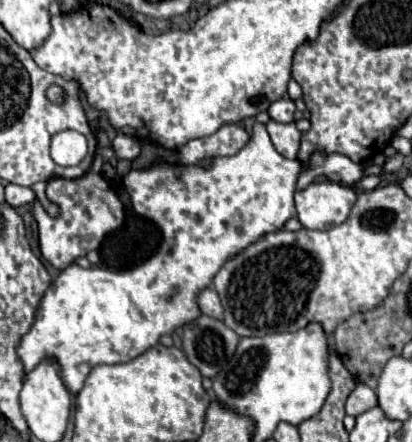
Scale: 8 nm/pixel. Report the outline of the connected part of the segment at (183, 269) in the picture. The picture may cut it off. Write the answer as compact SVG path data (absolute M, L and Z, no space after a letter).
M255 122L249 144L235 156L211 158L209 166L179 166L159 162L143 170L131 170L123 182L131 196L133 210L139 216L153 220L165 238L147 262L127 272L111 272L99 266L81 268L77 264L61 270L45 292L31 330L21 338L17 348L25 372L35 368L35 364L39 364L39 360L45 356L51 356L59 362L61 376L71 394L77 394L95 364L129 362L153 348L161 336L173 334L177 328L197 320L201 316L197 296L201 290L209 288L221 266L257 242L263 234L281 230L285 222L295 216L293 194L302 169L301 161L283 158L275 150L269 134L263 130L263 124Z

